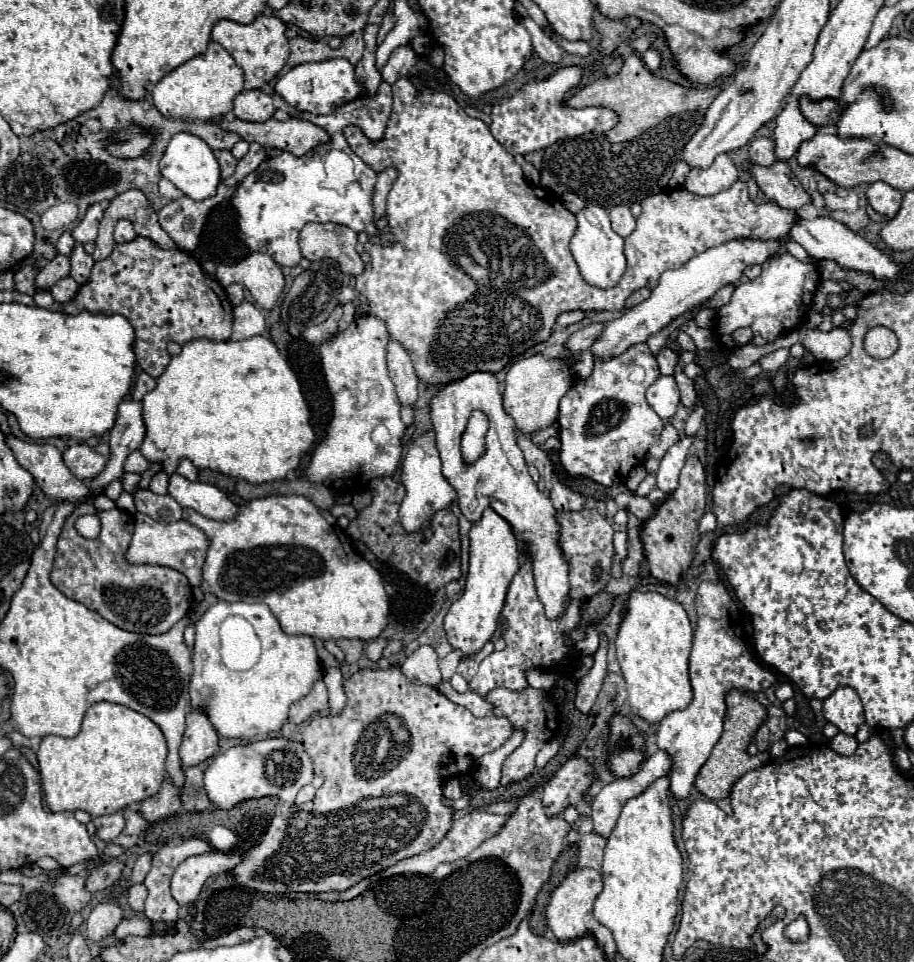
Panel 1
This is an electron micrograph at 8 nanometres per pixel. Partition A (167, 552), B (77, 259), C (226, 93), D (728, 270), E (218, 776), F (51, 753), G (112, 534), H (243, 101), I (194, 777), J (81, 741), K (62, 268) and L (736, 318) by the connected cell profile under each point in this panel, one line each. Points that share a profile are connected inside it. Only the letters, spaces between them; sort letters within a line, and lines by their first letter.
A
B
C
D
E
F J
G
H
I
K
L

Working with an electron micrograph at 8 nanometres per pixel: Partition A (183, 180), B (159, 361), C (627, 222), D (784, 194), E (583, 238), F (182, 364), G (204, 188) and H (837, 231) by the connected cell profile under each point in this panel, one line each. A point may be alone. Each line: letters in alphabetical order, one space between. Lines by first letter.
A G
B
C
D
E
F
H

